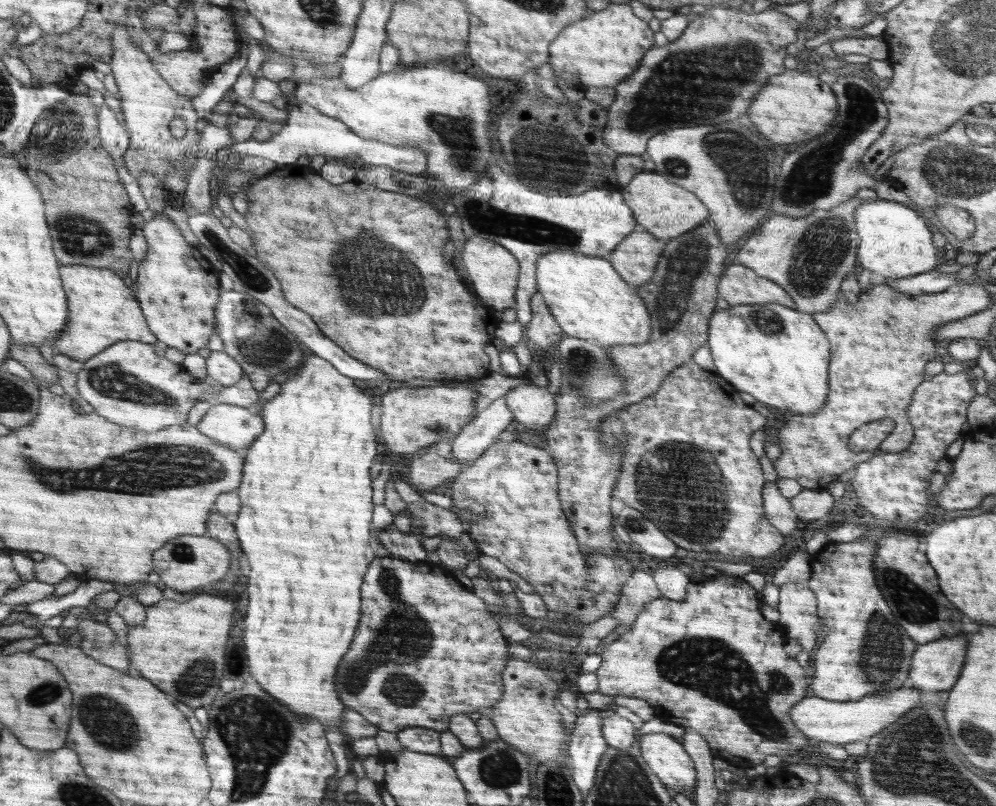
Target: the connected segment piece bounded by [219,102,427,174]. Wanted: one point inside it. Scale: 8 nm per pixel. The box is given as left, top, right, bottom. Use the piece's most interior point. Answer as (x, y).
(307, 131)

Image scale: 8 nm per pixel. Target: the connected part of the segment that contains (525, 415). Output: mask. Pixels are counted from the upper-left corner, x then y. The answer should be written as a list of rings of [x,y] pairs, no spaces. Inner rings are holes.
[[[519,384],[508,395],[504,395],[507,408],[512,411],[514,420],[524,424],[530,430],[543,432],[547,428],[557,409],[554,394],[547,387],[536,387],[534,384]]]

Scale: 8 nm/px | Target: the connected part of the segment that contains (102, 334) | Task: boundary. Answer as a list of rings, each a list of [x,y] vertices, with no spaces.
[[[62,266],[62,280],[66,280],[66,292],[70,292],[70,312],[74,312],[74,320],[72,320],[70,328],[66,328],[66,332],[62,332],[62,336],[52,342],[55,352],[60,352],[84,363],[104,351],[105,348],[122,340],[133,340],[146,344],[157,341],[155,334],[150,332],[149,324],[146,324],[146,317],[136,295],[132,294],[132,290],[112,270],[86,268],[86,266]]]

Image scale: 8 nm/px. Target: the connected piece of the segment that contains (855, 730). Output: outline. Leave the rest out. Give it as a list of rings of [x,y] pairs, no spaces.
[[[900,687],[891,691],[880,691],[866,695],[857,701],[833,701],[817,696],[806,696],[790,709],[789,717],[806,738],[814,738],[831,744],[848,744],[857,741],[866,742],[866,738],[882,733],[882,730],[894,724],[909,710],[916,708],[921,702],[922,692],[917,688]]]

